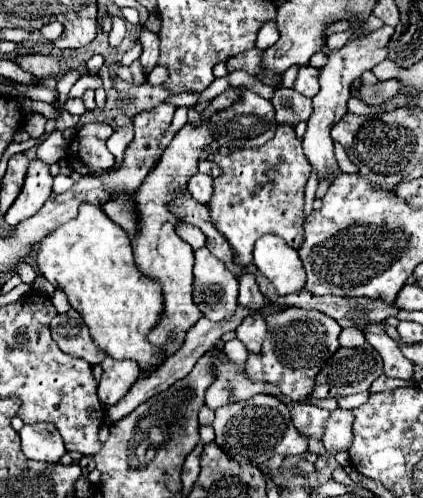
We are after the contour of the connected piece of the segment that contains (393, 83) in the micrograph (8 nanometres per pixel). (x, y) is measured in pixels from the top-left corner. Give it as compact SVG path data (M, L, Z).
M396 79L390 81L382 81L378 85L370 85L370 87L360 87L360 99L368 105L380 105L386 99L390 99L392 95L396 95L398 91L402 91L404 85Z

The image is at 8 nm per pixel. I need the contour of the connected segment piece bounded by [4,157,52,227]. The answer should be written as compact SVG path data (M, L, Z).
M34 157L28 165L26 181L22 187L22 193L14 201L14 205L8 209L4 215L4 221L8 225L18 225L20 221L32 217L40 207L46 203L46 199L52 193L52 175L50 175L50 165Z

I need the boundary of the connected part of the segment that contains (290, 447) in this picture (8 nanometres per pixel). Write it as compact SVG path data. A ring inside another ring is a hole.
M256 395L248 401L216 409L212 427L216 431L216 445L240 465L258 465L274 455L304 455L308 451L308 441L294 429L288 407L270 395Z

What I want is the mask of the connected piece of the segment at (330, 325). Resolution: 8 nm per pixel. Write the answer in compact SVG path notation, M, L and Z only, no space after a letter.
M286 307L278 315L266 317L268 335L264 341L264 351L260 355L250 355L246 361L246 371L254 381L266 381L280 387L284 395L294 401L304 401L314 385L314 377L320 367L332 357L338 343L342 327L328 315L320 311L306 311L298 307Z

